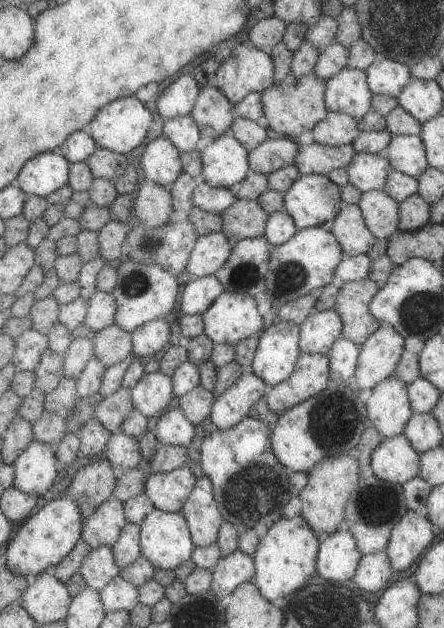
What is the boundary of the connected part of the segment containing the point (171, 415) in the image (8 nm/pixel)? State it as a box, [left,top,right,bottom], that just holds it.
[151,404,194,448]

